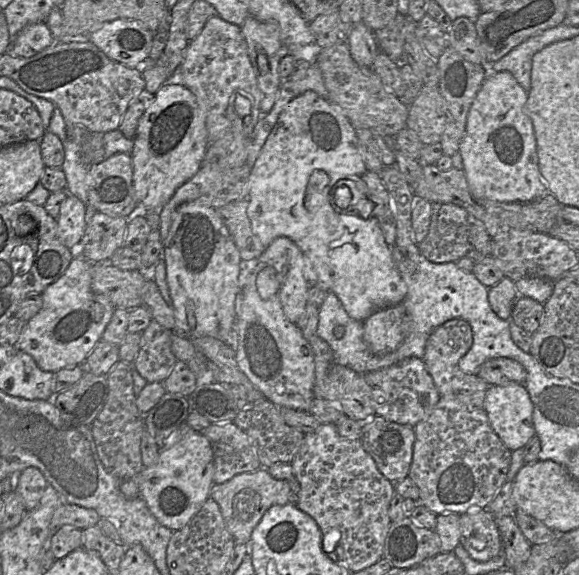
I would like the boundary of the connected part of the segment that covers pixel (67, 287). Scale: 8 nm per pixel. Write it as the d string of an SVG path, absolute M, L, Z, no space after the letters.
M84 256L73 258L65 273L41 294L43 305L40 311L25 323L16 347L29 354L42 371L56 372L66 367L74 368L82 365L102 338L102 334L112 318L115 307L109 298L92 290L92 264Z

